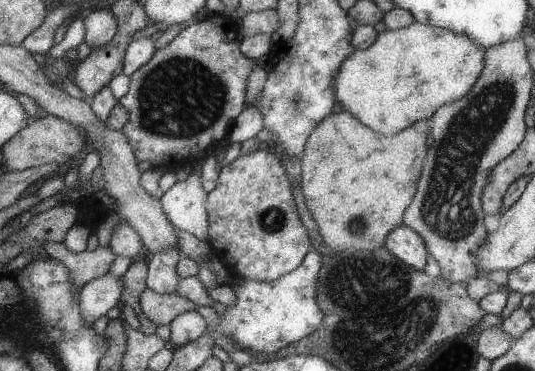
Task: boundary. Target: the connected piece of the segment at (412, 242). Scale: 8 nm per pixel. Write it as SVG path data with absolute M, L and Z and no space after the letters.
M401 225L392 229L385 237L383 246L389 250L389 253L400 258L402 262L412 266L413 269L423 269L428 249L420 234L414 229L409 229L409 226Z

